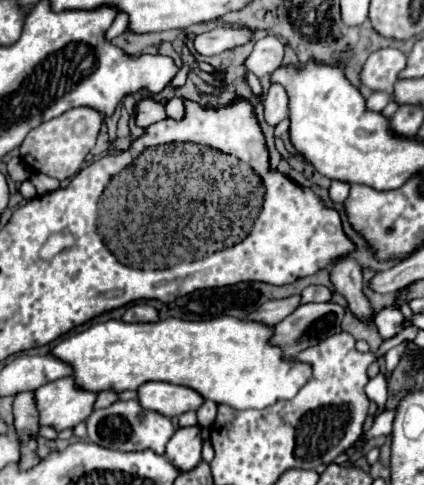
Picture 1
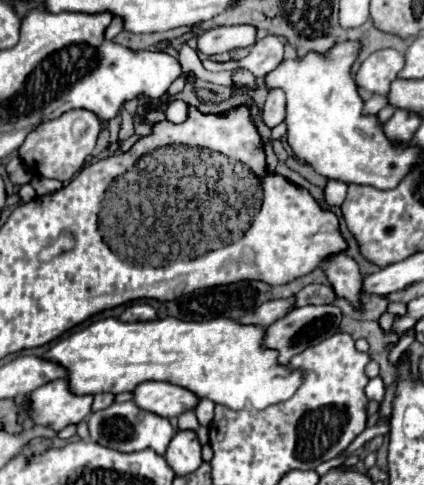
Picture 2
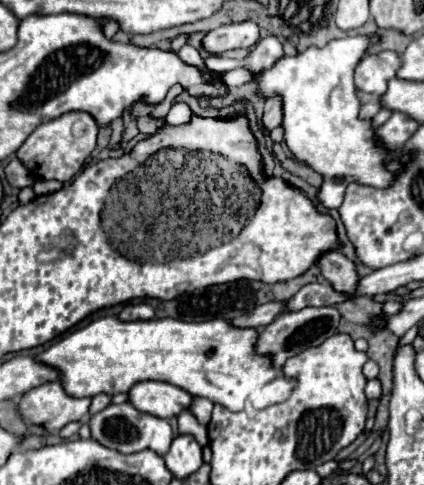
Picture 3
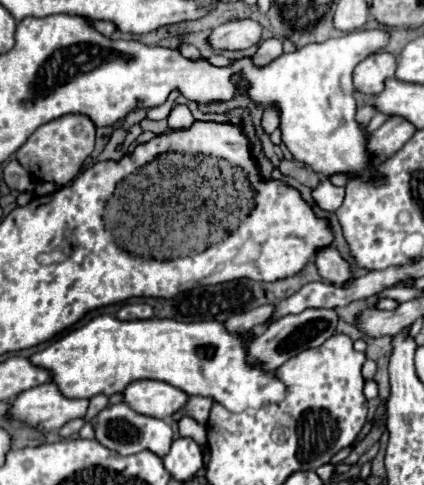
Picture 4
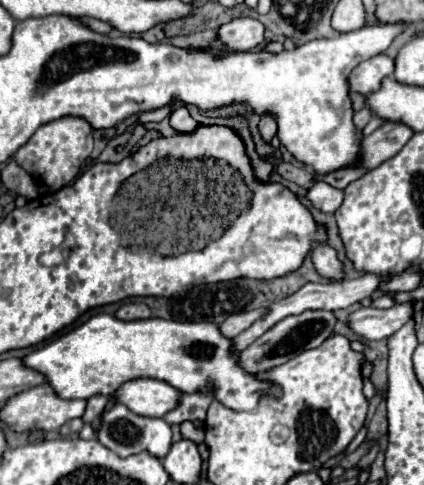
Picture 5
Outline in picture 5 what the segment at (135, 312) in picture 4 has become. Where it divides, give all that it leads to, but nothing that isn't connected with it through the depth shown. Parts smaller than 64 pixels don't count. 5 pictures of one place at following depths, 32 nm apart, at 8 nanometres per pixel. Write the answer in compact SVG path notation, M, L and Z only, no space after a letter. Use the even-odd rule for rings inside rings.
M132 302L120 306L116 312L116 318L120 318L120 320L140 320L140 318L148 318L148 316L152 316L152 312L146 304L132 304Z

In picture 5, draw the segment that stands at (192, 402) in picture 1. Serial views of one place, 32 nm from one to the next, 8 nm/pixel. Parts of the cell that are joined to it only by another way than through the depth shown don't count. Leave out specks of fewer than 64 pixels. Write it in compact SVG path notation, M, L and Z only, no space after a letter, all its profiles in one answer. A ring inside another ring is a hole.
M138 378L138 380L126 382L116 392L116 398L120 404L128 406L132 412L140 416L164 418L172 408L180 404L182 392L162 380Z

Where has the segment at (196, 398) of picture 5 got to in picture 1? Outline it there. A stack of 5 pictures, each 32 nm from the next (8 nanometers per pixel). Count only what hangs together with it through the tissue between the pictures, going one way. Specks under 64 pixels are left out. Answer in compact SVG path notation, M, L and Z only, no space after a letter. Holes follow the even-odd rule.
M206 400L198 408L198 424L202 424L204 428L210 428L212 422L216 420L216 412L218 412L218 404L212 404L210 400Z

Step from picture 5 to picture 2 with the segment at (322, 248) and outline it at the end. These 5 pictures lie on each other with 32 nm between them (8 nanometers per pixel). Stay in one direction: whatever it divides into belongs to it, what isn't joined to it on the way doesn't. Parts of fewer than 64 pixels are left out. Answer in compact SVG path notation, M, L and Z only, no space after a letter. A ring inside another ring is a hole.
M336 254L326 260L324 264L326 276L338 296L344 296L356 310L362 310L362 280L364 276L360 274L358 264L346 256L346 254Z

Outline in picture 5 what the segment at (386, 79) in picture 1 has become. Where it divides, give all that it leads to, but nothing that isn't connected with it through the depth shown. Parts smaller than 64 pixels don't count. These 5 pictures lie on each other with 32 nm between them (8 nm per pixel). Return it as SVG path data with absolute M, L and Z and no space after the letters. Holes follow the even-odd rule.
M388 54L372 56L360 62L358 68L354 68L354 72L350 74L348 78L350 91L366 94L366 96L372 92L378 92L382 80L390 74L394 74L394 58L390 58Z

